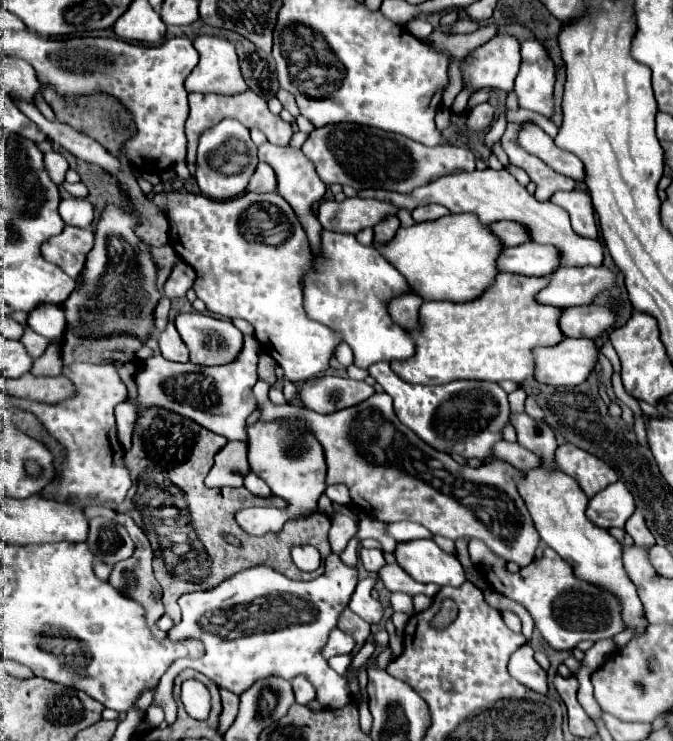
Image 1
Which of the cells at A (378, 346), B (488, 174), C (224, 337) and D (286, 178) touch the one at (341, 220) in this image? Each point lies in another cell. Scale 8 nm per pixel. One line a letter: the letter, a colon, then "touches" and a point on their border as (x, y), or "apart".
A: touches (338, 232)
B: touches (381, 200)
C: apart
D: touches (319, 222)

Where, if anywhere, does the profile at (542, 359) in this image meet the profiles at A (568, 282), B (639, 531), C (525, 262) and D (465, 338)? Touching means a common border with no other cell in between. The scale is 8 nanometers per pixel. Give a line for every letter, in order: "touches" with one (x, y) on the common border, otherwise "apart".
A: apart
B: apart
C: apart
D: touches (541, 346)

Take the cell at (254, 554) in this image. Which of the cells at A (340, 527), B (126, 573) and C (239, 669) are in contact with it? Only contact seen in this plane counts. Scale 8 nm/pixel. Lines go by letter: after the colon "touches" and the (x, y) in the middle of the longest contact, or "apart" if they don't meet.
A: touches (328, 534)
B: touches (152, 551)
C: touches (245, 570)

